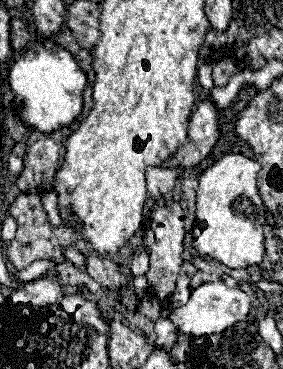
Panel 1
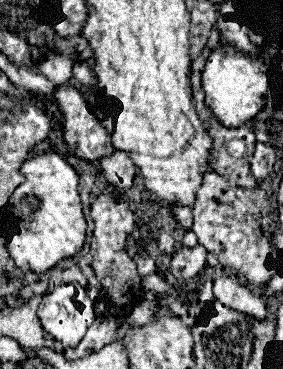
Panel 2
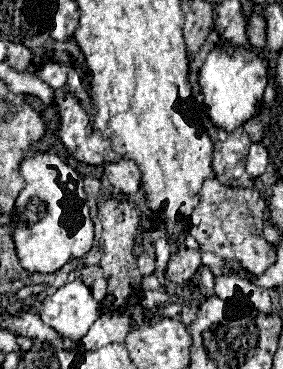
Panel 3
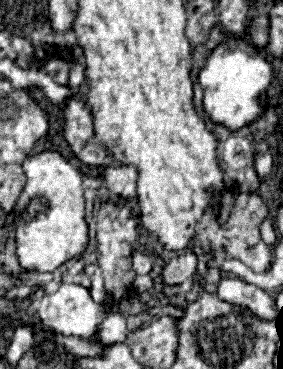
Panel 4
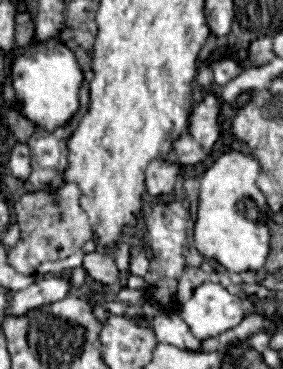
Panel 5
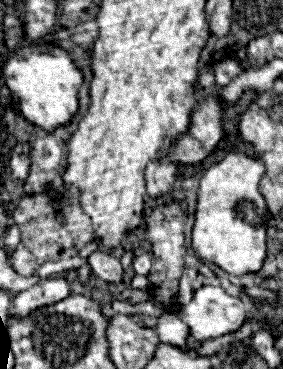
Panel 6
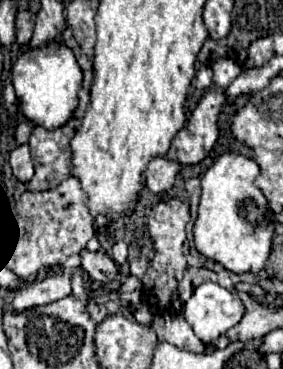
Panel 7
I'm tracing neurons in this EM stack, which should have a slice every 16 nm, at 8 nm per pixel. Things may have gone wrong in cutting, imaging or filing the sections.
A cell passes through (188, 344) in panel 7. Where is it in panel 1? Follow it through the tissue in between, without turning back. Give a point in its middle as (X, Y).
(166, 335)

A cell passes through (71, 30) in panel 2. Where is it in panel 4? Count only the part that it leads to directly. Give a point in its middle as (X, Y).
(62, 5)

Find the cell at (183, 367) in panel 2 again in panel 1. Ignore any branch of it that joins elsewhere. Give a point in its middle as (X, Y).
(127, 352)

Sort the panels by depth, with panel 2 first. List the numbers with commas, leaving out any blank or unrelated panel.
2, 7, 3, 5, 6, 4, 1

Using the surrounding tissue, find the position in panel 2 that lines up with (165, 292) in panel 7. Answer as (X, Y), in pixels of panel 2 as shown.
(115, 291)

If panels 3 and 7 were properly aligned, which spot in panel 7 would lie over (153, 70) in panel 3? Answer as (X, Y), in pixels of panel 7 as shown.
(128, 68)

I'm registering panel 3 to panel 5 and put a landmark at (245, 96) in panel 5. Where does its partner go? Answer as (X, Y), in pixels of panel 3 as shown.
(31, 99)

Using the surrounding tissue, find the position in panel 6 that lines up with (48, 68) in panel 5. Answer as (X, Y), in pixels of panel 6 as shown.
(42, 69)

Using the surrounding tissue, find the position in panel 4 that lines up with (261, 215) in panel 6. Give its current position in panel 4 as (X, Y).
(20, 212)

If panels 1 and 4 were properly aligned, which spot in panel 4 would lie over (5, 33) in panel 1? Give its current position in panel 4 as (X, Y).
(274, 31)

